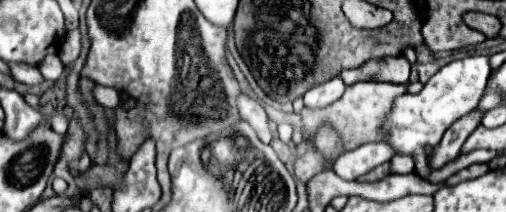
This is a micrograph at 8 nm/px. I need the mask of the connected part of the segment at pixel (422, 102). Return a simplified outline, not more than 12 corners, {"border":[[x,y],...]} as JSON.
{"border":[[490,56],[440,68],[418,94],[396,98],[386,142],[432,169],[440,144],[472,112],[490,76]]}

